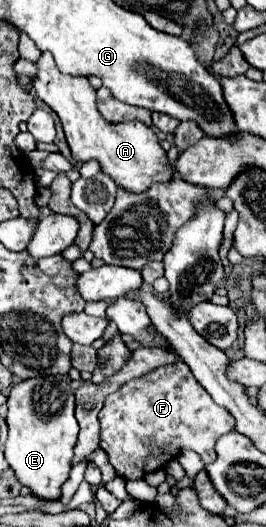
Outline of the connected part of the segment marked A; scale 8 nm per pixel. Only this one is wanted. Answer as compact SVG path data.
M43 52L41 60L37 62L37 70L39 72L33 80L33 88L37 96L61 118L65 138L75 160L97 160L101 172L127 192L145 192L149 186L169 182L175 176L175 168L167 160L167 152L159 146L159 140L149 126L141 122L103 124L103 118L95 108L95 88L87 78L61 74L51 52Z

